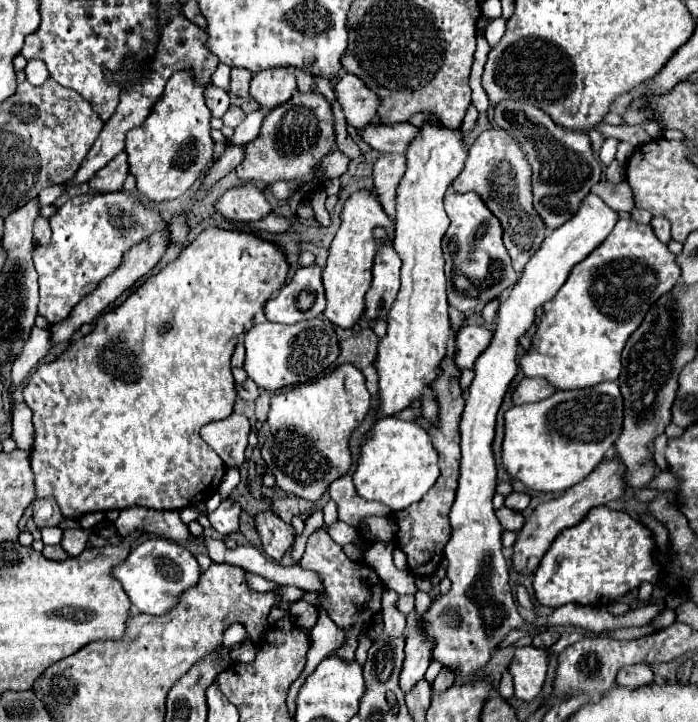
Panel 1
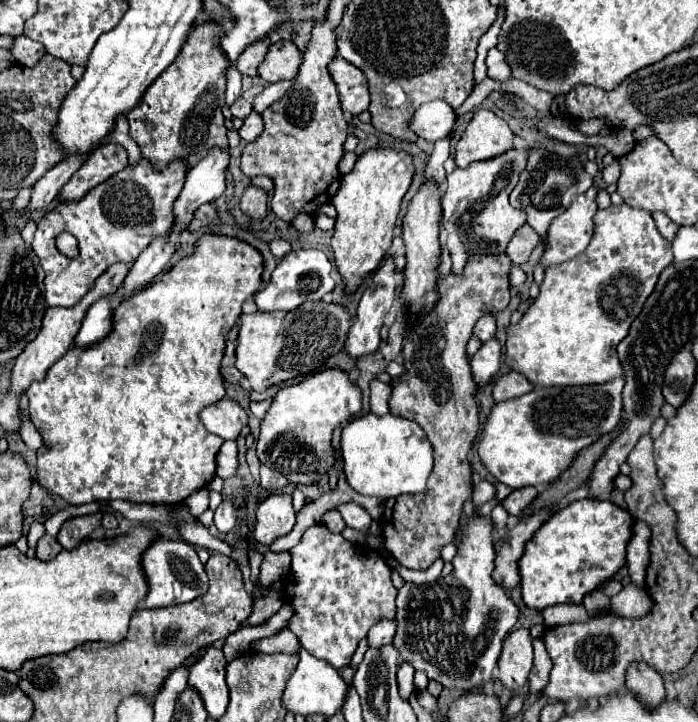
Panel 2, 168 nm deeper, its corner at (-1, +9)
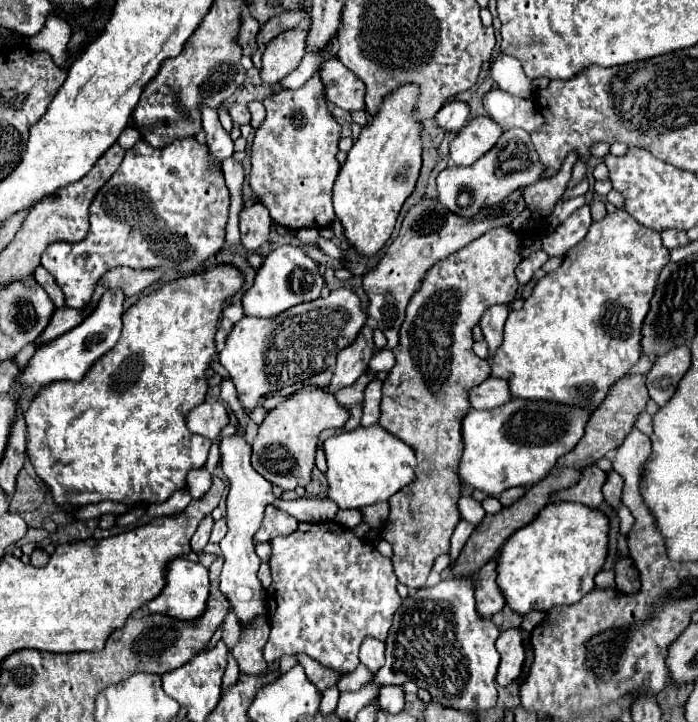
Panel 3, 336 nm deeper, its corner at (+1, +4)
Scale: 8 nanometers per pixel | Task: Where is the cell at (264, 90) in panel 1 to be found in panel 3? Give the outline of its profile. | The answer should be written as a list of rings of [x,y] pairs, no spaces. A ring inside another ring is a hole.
[[[289,29],[273,37],[273,41],[265,45],[261,79],[265,83],[279,83],[285,75],[297,69],[305,55],[305,39],[307,31],[303,29]]]

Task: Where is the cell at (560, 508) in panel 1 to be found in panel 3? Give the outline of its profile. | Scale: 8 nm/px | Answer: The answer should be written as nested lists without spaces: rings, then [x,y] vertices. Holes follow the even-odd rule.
[[[491,559],[475,577],[475,599],[477,599],[477,613],[485,619],[499,613],[505,605],[505,597],[495,583],[495,559]]]

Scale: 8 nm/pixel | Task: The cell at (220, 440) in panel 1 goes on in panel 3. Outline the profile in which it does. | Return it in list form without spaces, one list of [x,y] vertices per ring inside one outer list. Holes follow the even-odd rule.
[[[205,401],[199,407],[191,409],[187,415],[187,427],[191,433],[205,435],[207,439],[221,439],[219,431],[229,423],[227,411],[219,401]]]

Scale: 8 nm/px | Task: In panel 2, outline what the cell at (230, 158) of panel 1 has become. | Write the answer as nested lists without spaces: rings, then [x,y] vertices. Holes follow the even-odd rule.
[[[251,112],[251,114],[245,118],[243,126],[239,128],[239,136],[241,136],[241,140],[245,140],[247,144],[251,144],[251,142],[255,142],[255,140],[261,136],[261,132],[263,132],[263,120],[261,120],[261,116],[259,116],[257,112]]]

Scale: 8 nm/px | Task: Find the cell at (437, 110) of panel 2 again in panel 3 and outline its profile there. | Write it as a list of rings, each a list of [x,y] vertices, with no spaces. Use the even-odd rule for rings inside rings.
[[[449,101],[437,113],[437,123],[445,131],[459,131],[469,119],[469,105],[465,101]]]

